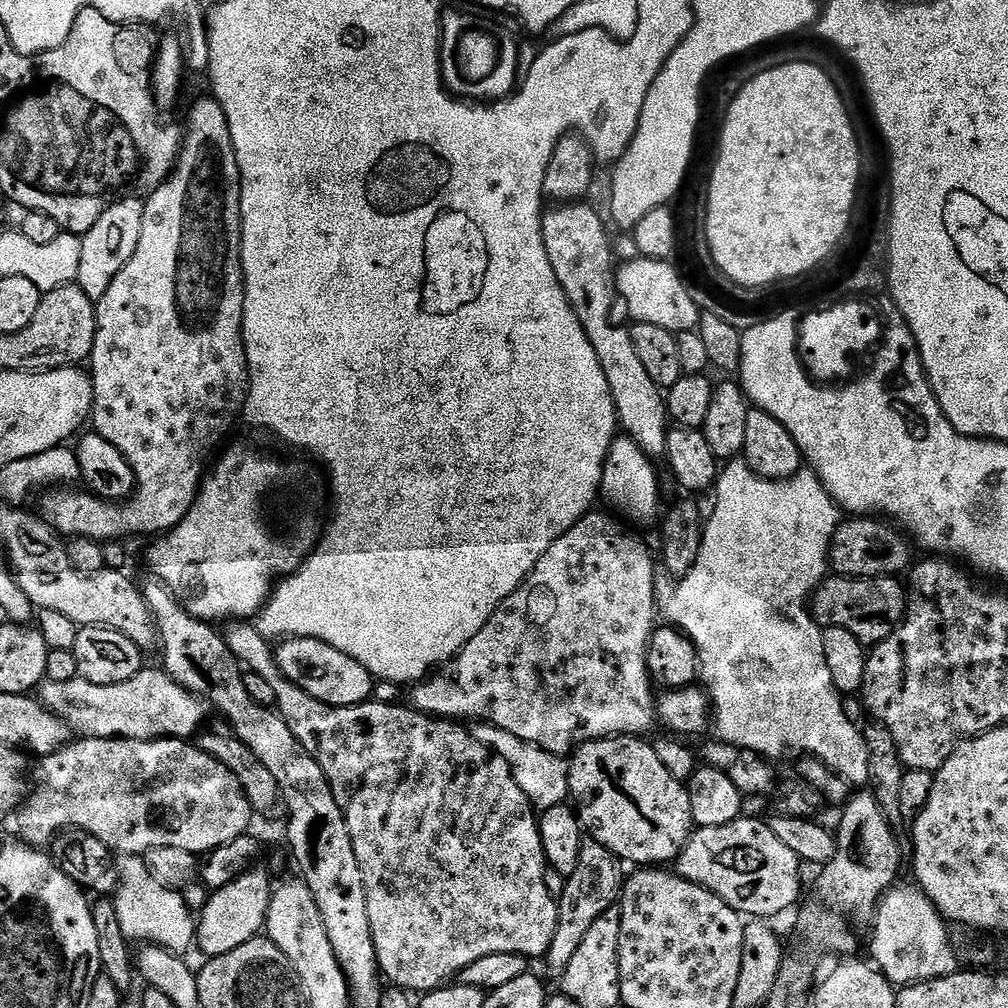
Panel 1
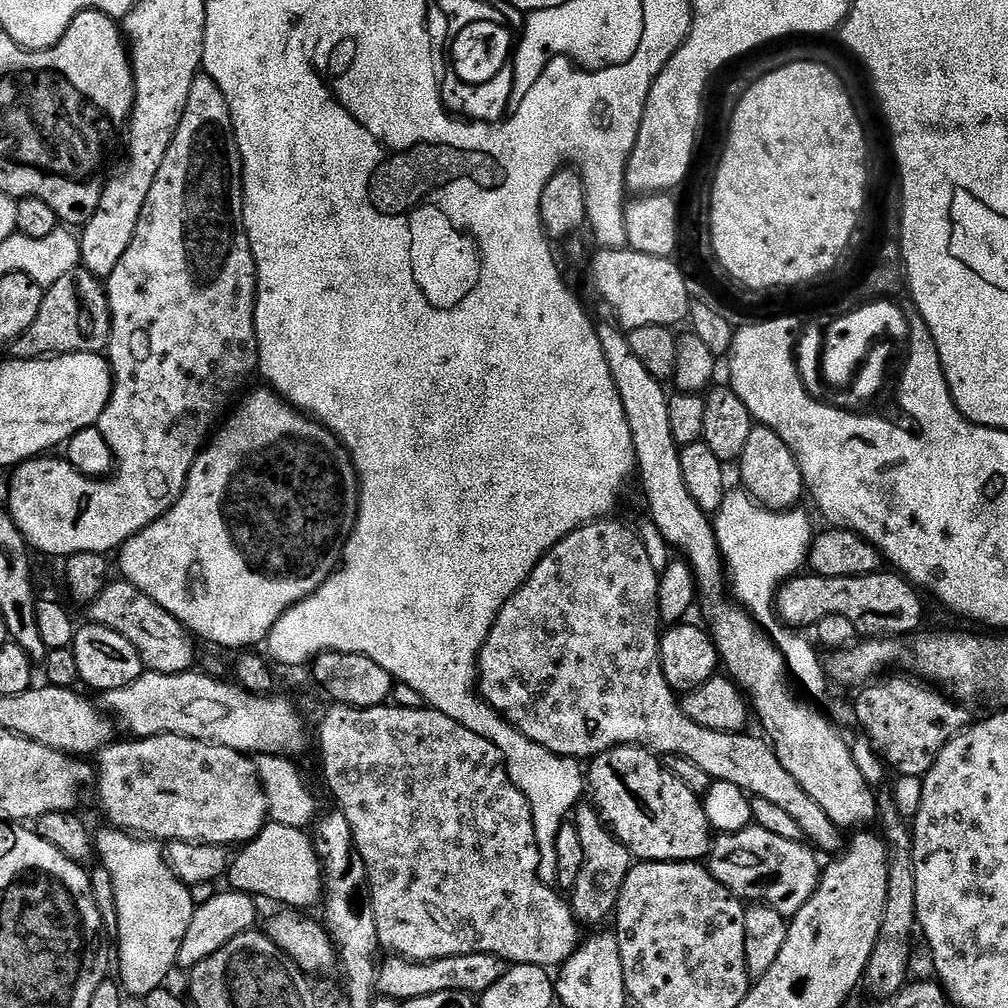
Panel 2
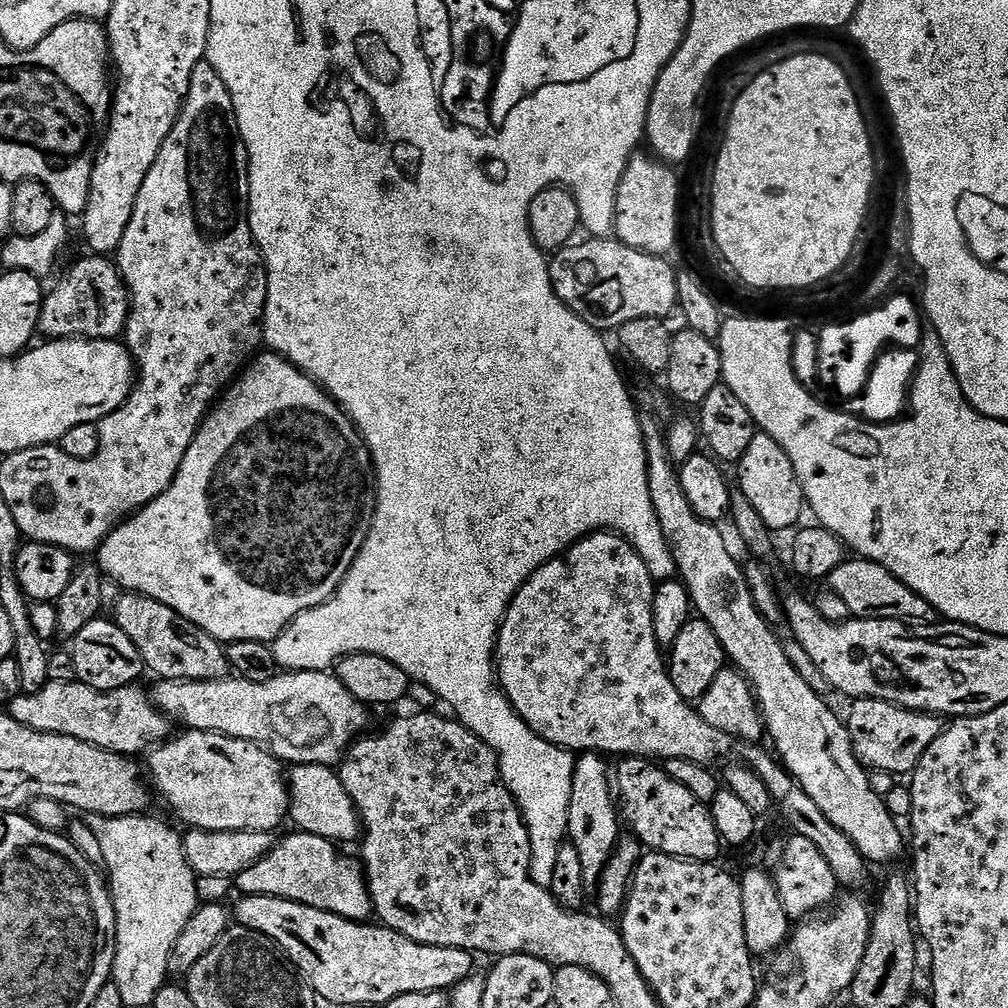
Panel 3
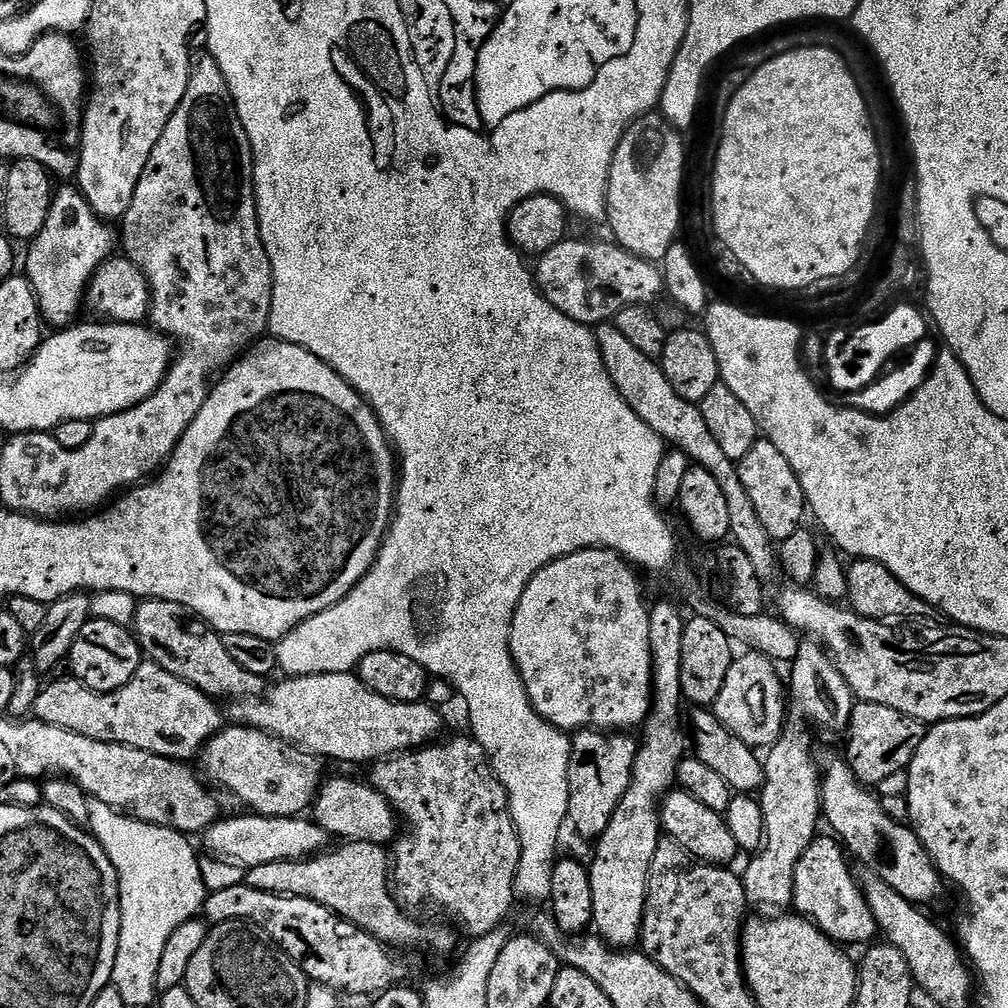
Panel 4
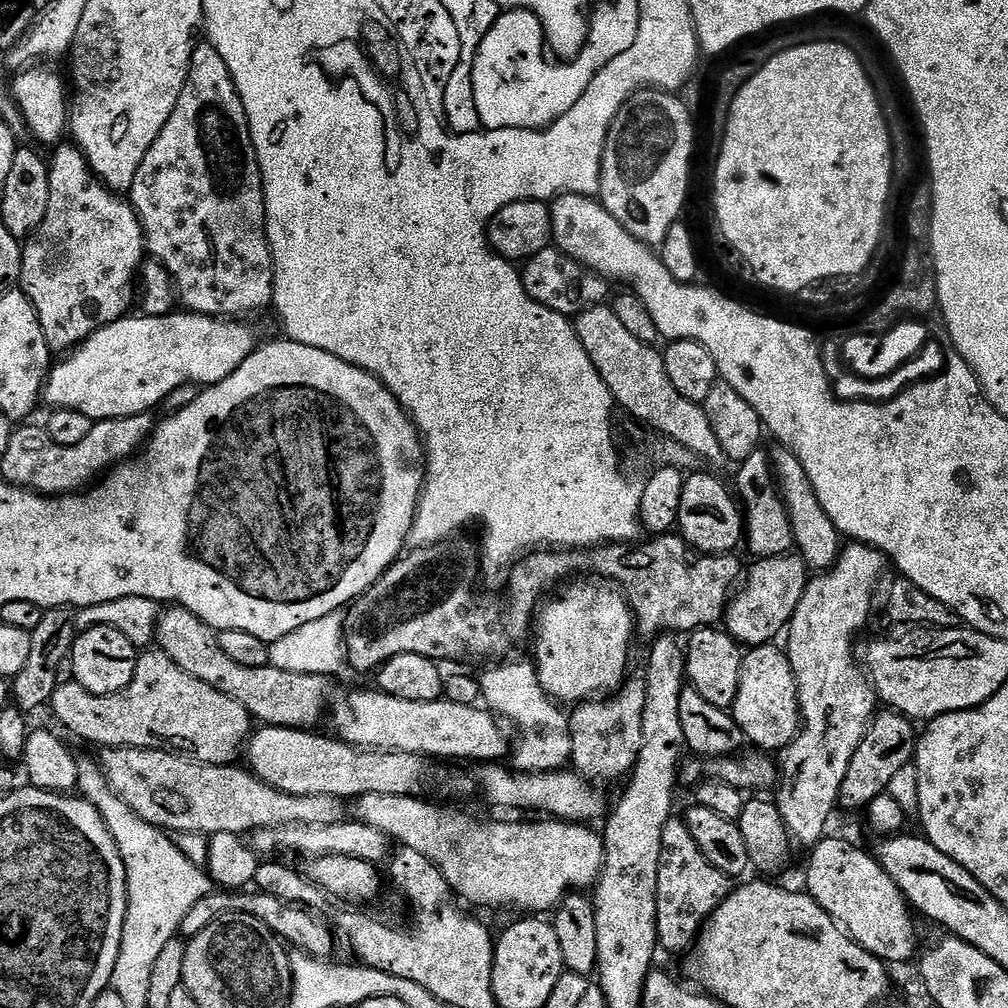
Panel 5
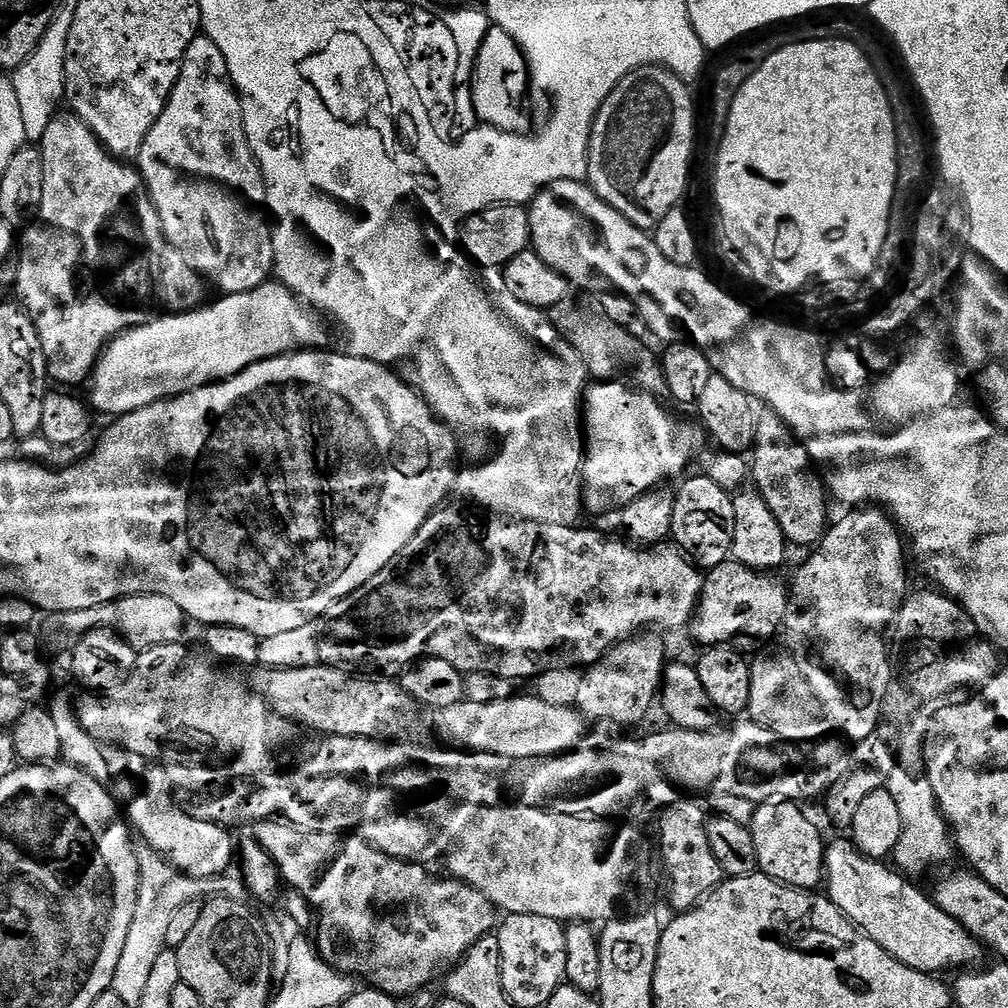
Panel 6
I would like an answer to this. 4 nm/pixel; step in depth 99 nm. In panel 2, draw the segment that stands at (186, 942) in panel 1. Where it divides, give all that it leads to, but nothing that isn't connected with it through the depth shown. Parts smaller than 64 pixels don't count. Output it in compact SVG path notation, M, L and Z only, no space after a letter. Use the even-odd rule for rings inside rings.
M104 826L100 833L95 833L94 848L99 863L104 864L114 878L114 894L118 902L118 926L114 939L120 943L119 983L129 997L149 996L169 983L168 975L172 968L177 967L178 950L182 950L182 938L186 938L186 930L190 930L190 918L194 918L197 906L192 901L190 888L174 875L168 865L165 849L157 841L141 838L122 828Z

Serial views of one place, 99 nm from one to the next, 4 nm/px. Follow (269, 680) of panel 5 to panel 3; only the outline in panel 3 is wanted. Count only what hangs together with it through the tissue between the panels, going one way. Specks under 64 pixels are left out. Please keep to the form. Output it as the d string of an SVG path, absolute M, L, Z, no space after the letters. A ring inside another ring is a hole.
M125 591L114 601L114 623L138 646L145 669L160 680L222 680L229 675L228 654L225 645L215 640L206 630L182 618L170 606L162 606L149 596Z

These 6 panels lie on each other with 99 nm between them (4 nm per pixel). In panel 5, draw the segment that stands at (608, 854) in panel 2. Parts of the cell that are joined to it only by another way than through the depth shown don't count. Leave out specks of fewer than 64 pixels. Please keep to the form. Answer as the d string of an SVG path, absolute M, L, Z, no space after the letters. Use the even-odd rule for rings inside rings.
M628 678L615 694L581 702L571 709L568 716L568 729L572 735L570 764L577 776L583 776L593 785L601 786L607 780L623 781L631 773L642 750L642 710L645 698L643 679Z

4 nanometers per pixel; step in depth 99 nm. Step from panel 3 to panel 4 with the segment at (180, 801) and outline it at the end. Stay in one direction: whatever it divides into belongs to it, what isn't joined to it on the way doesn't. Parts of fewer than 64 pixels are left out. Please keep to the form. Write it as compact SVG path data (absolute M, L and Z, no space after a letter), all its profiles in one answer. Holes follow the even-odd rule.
M243 726L221 727L204 745L203 760L203 775L217 789L225 788L234 799L241 800L249 813L258 816L300 816L307 813L326 776L325 765L311 752L297 748L295 744L286 744L269 732Z

